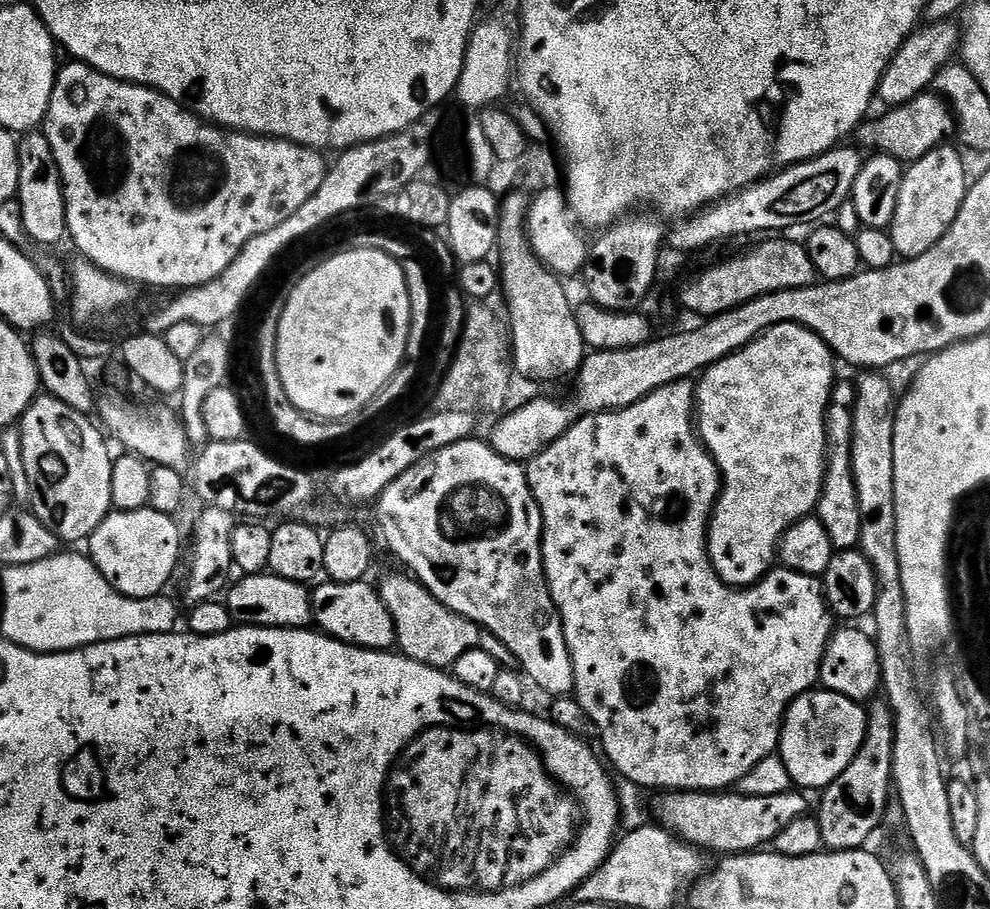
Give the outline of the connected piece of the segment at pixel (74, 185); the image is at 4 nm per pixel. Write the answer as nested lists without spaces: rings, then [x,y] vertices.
[[[68,62],[68,64],[59,69],[56,73],[56,81],[54,82],[54,90],[50,98],[50,106],[48,107],[48,115],[45,116],[42,125],[42,131],[48,137],[50,146],[54,150],[54,158],[60,167],[60,177],[64,183],[64,205],[66,206],[66,222],[68,223],[68,236],[70,240],[76,243],[76,248],[81,253],[83,259],[89,260],[94,266],[101,268],[103,272],[107,272],[109,276],[116,276],[119,280],[127,280],[133,285],[149,284],[152,288],[176,288],[172,290],[183,290],[186,288],[197,288],[206,282],[210,282],[214,278],[218,278],[230,266],[230,262],[234,262],[234,258],[238,258],[238,254],[246,246],[246,242],[250,242],[258,234],[266,234],[266,230],[274,230],[274,226],[278,226],[282,222],[286,222],[286,218],[290,218],[290,214],[295,214],[299,208],[306,203],[309,198],[314,198],[318,186],[322,186],[322,182],[326,178],[330,167],[329,161],[324,161],[325,153],[315,148],[307,148],[301,144],[295,144],[289,140],[278,140],[270,136],[254,136],[247,132],[233,132],[225,130],[209,121],[200,119],[193,112],[183,108],[178,102],[174,102],[168,96],[164,96],[160,92],[156,92],[152,88],[144,88],[140,84],[130,84],[126,80],[115,80],[113,76],[107,76],[90,67],[89,64],[81,64],[79,62]]]

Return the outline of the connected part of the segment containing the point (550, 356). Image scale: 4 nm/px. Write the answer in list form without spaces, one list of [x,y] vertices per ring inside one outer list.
[[[515,190],[501,201],[497,240],[498,282],[508,304],[514,368],[528,380],[560,380],[579,372],[586,345],[564,283],[534,254],[527,234],[529,197]]]

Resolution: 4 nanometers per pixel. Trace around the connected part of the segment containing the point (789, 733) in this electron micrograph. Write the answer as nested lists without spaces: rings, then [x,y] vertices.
[[[827,690],[803,692],[784,715],[778,749],[793,785],[800,790],[823,790],[833,784],[858,754],[867,725],[868,713],[857,701]]]

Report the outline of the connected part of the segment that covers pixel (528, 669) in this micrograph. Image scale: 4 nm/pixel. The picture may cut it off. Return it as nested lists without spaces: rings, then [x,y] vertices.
[[[469,438],[458,442],[454,446],[446,446],[434,454],[422,458],[422,462],[418,462],[410,470],[406,470],[406,474],[402,474],[394,482],[390,482],[390,486],[386,486],[386,490],[374,504],[376,516],[380,519],[380,532],[384,535],[389,550],[405,564],[403,567],[421,584],[427,586],[434,594],[434,598],[438,598],[438,602],[442,602],[450,610],[462,614],[462,618],[470,618],[470,622],[474,622],[485,632],[494,634],[494,638],[498,638],[498,642],[502,642],[506,646],[506,650],[510,650],[510,654],[514,654],[523,675],[531,683],[533,680],[548,695],[548,698],[569,695],[576,687],[574,666],[570,658],[570,650],[566,646],[560,612],[556,608],[554,598],[548,592],[548,580],[544,576],[544,545],[542,543],[544,539],[544,519],[540,513],[538,502],[528,485],[525,465],[515,460],[508,460],[502,454],[494,451],[491,443],[484,441],[483,444],[482,441],[476,439]]]

